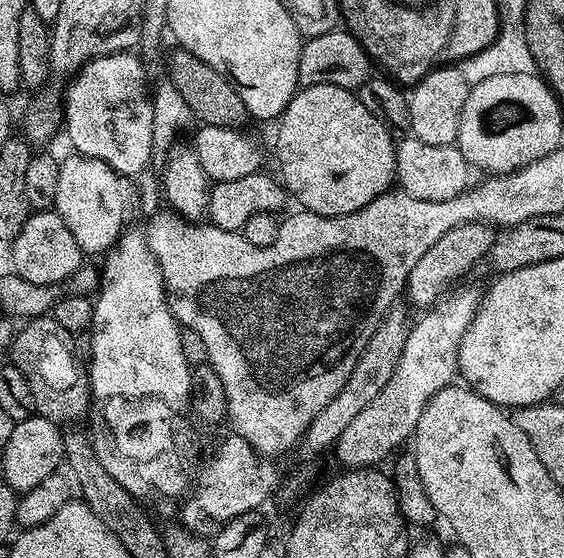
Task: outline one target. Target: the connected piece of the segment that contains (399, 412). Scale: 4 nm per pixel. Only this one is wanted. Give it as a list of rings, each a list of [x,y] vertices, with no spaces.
[[[472,286],[455,290],[441,298],[435,306],[423,311],[419,315],[420,319],[411,323],[406,346],[393,376],[382,392],[338,436],[334,452],[341,467],[372,468],[380,464],[387,454],[395,455],[401,449],[399,446],[415,435],[422,408],[439,390],[453,385],[460,364],[460,345],[482,299],[481,291],[476,291]]]

